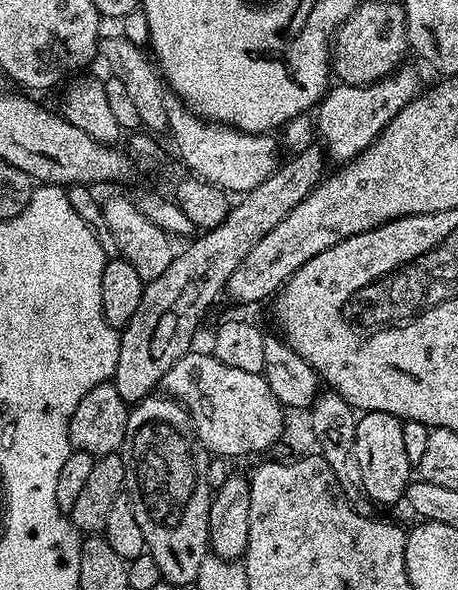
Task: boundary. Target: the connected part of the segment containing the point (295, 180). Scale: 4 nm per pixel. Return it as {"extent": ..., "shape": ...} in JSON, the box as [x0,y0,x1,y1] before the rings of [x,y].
{"extent":[113,143,325,403],"shape":[[[312,143],[307,150],[294,154],[289,160],[292,161],[284,160],[275,173],[269,175],[269,179],[265,179],[265,183],[242,194],[236,200],[239,202],[236,205],[234,202],[228,208],[225,219],[217,223],[217,227],[200,232],[199,238],[192,245],[185,246],[183,250],[180,248],[176,252],[169,267],[165,267],[165,271],[161,271],[157,279],[144,284],[141,304],[137,306],[137,311],[133,311],[133,319],[129,319],[129,323],[119,334],[113,383],[117,387],[117,395],[121,395],[123,401],[138,403],[152,396],[160,388],[169,367],[173,367],[177,359],[192,352],[191,340],[199,329],[199,320],[206,315],[207,308],[218,299],[219,293],[221,297],[226,290],[229,275],[233,275],[233,270],[239,266],[241,259],[245,259],[245,255],[249,255],[249,251],[253,251],[253,247],[257,247],[257,243],[261,243],[261,239],[265,239],[265,235],[269,235],[269,231],[273,231],[273,227],[277,227],[277,223],[281,223],[281,219],[285,219],[285,215],[289,215],[289,211],[293,211],[293,207],[297,207],[297,203],[301,203],[301,199],[305,199],[315,190],[315,186],[324,180],[325,153],[318,144]]]}

